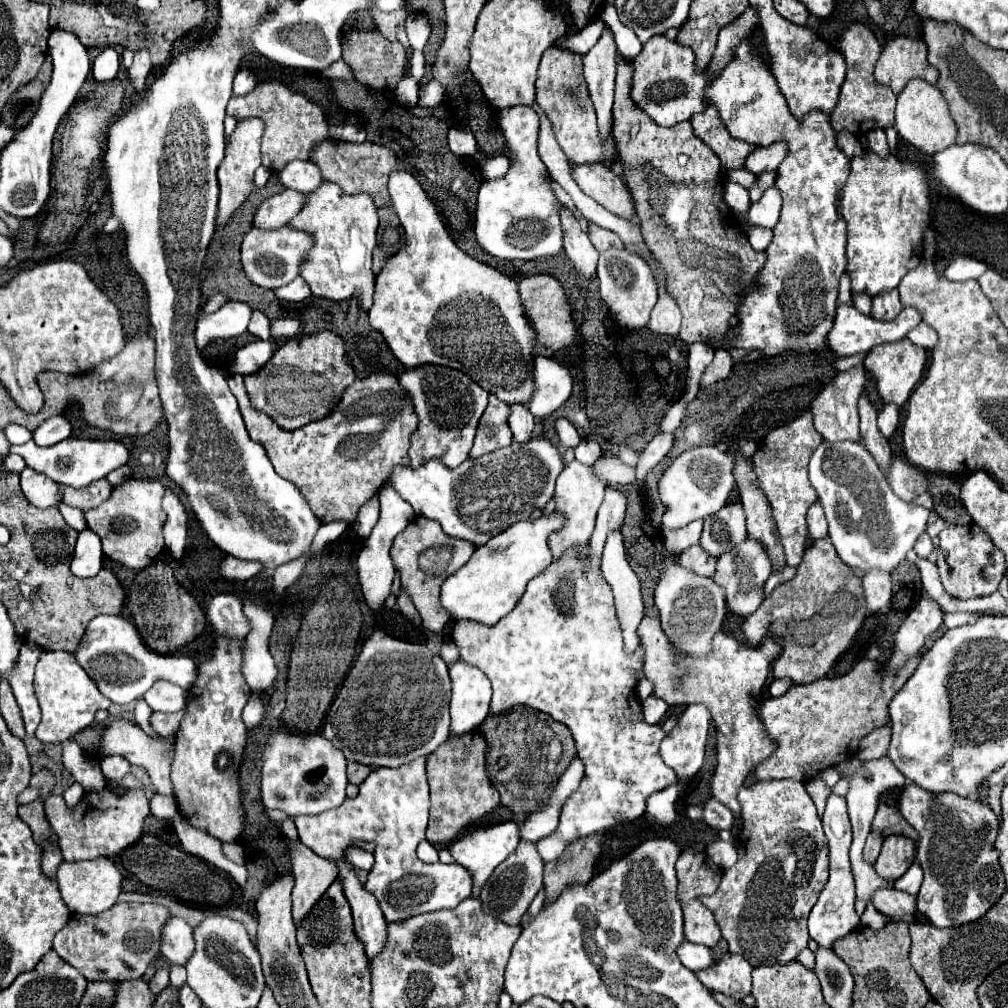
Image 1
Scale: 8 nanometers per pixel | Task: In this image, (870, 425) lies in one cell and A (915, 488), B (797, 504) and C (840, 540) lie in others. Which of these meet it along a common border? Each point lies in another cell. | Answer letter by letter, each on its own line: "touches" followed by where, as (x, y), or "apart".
A: touches (890, 465)
B: apart
C: touches (872, 457)

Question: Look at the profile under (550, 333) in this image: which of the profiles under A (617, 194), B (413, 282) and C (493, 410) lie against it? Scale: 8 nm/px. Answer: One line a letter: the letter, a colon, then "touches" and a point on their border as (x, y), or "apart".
A: apart
B: touches (526, 318)
C: apart

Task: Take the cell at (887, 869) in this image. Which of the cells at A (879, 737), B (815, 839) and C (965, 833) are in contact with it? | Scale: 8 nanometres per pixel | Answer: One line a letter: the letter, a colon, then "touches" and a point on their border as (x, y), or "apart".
A: apart
B: apart
C: touches (915, 851)

